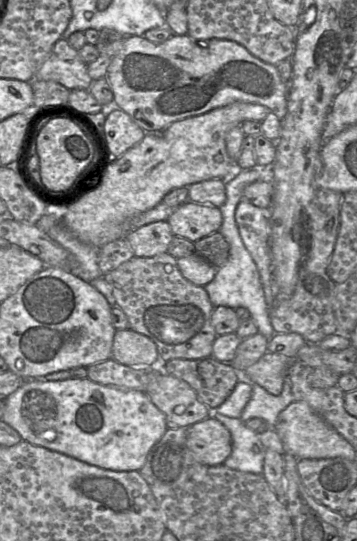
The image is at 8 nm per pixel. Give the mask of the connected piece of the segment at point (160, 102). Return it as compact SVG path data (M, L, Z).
M175 35L161 44L155 44L148 41L144 36L126 36L120 51L112 57L107 71L107 80L113 91L113 106L126 112L133 121L141 127L146 133L161 131L173 122L186 119L188 117L202 115L216 108L224 107L234 102L255 103L266 106L269 111L282 111L286 107L288 96L288 83L283 81L275 65L266 63L252 55L242 45L223 39L210 39L207 41L195 41L190 36Z

